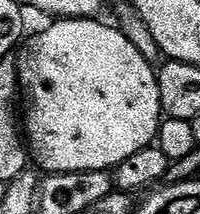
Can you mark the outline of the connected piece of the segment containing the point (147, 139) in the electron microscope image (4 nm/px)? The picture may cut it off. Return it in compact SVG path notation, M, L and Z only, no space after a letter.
M57 19L49 28L44 28L28 45L25 43L18 52L18 67L20 70L20 88L22 96L28 99L28 128L26 124L26 144L34 157L34 164L45 168L45 173L53 172L89 172L90 170L115 169L116 165L126 162L130 154L138 154L138 150L149 147L155 141L157 132L160 131L162 109L160 95L158 94L158 82L156 81L157 69L138 52L134 43L127 40L120 29L111 24L103 24L103 19L90 20L62 20Z

